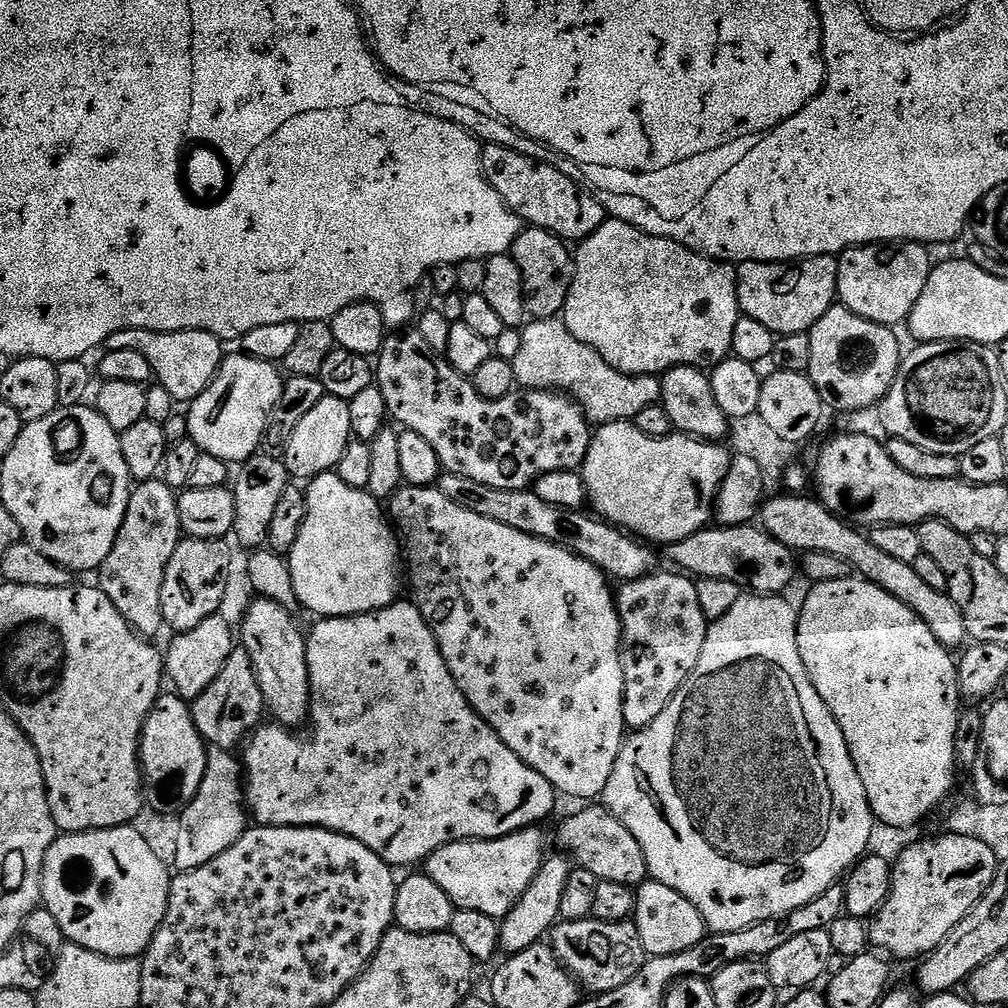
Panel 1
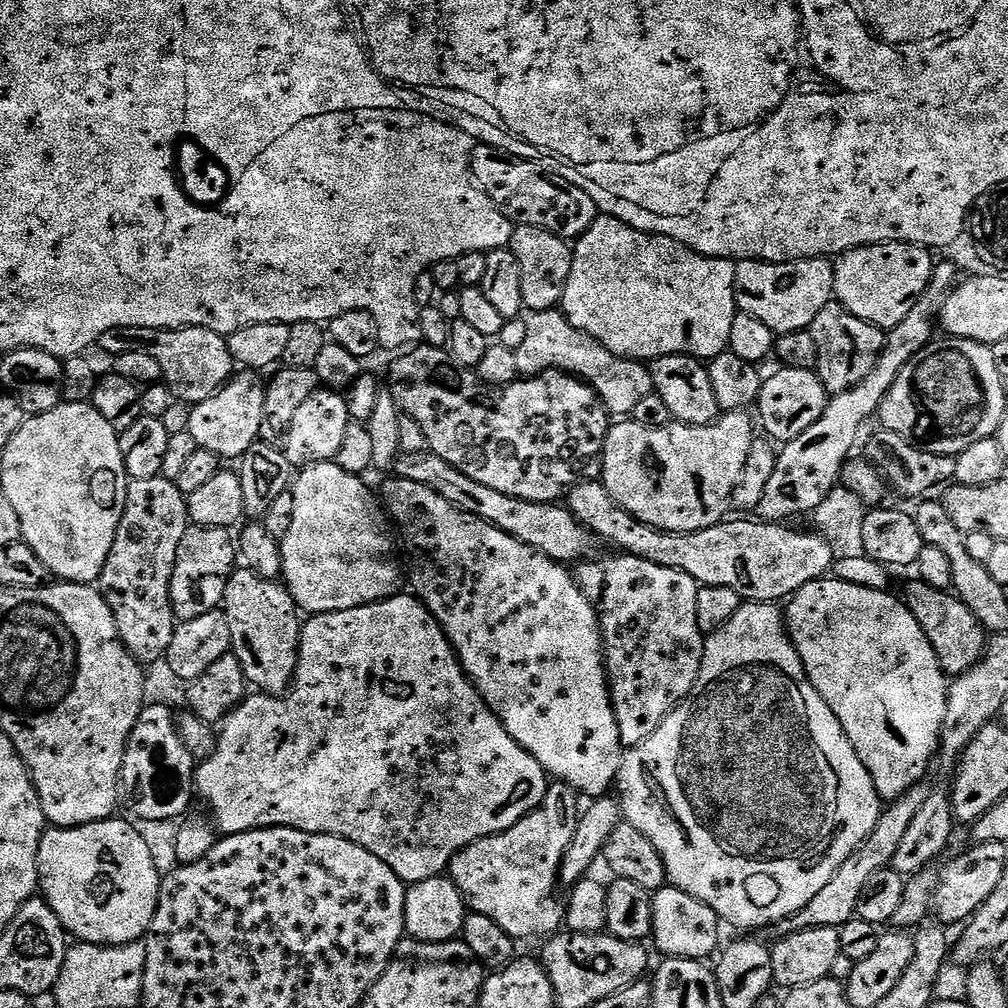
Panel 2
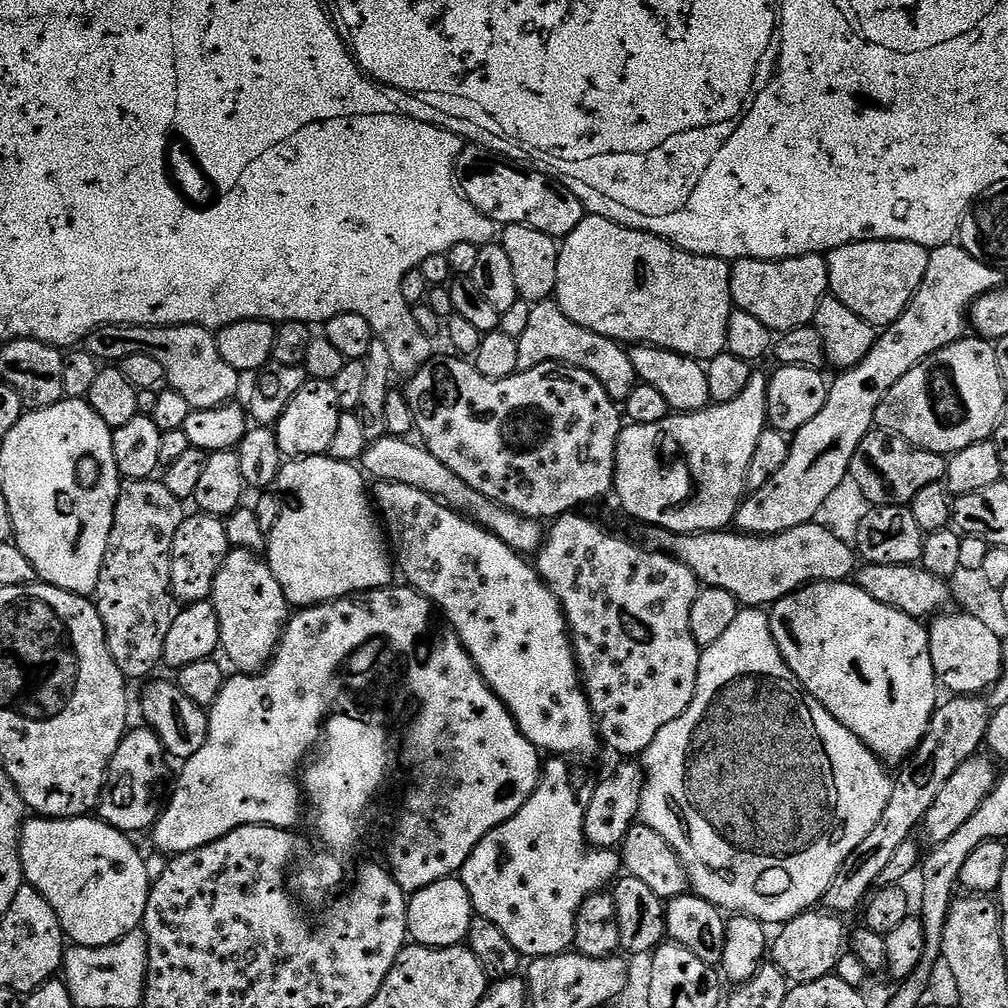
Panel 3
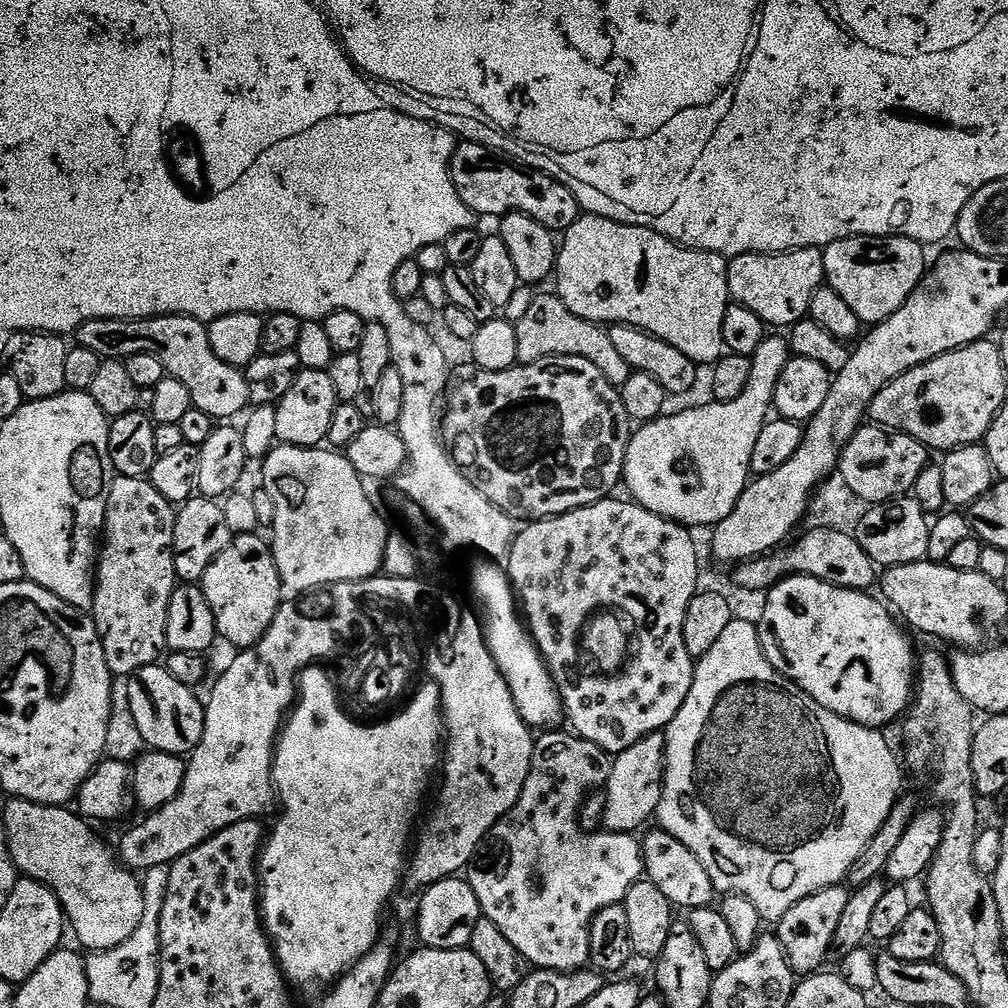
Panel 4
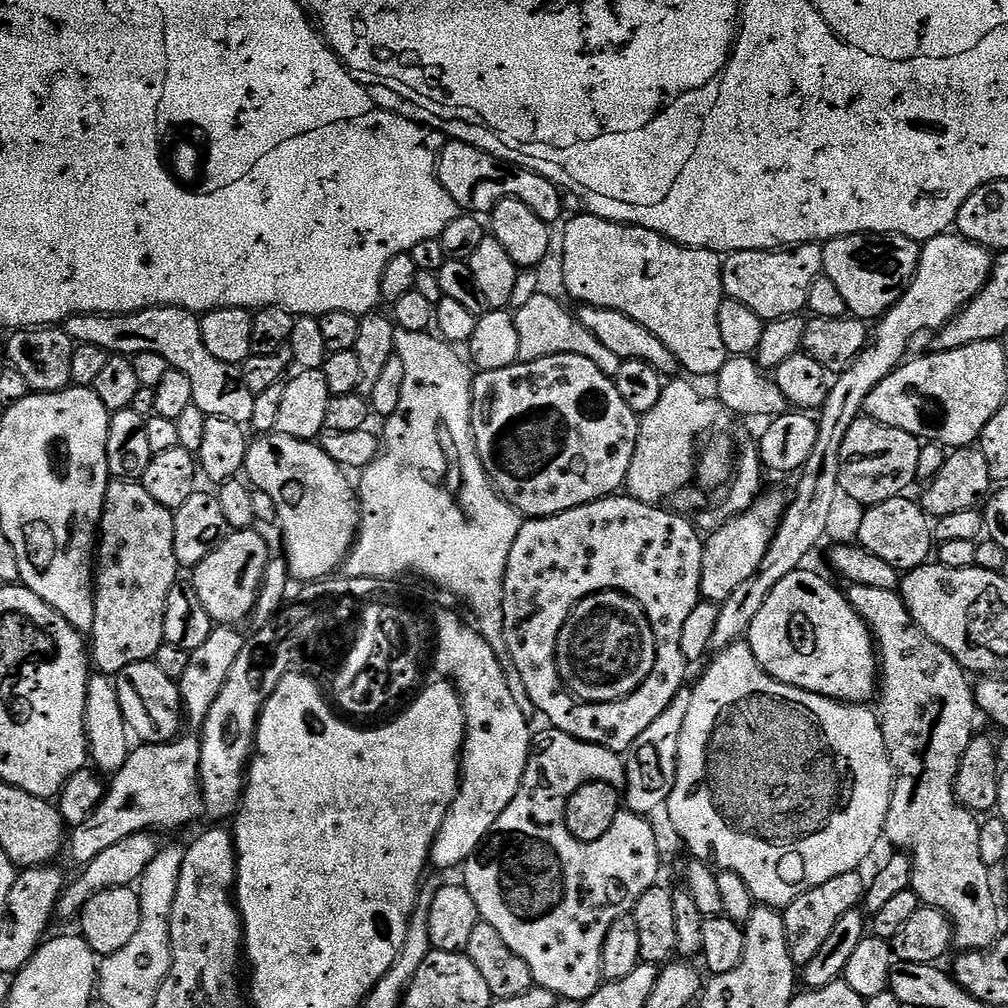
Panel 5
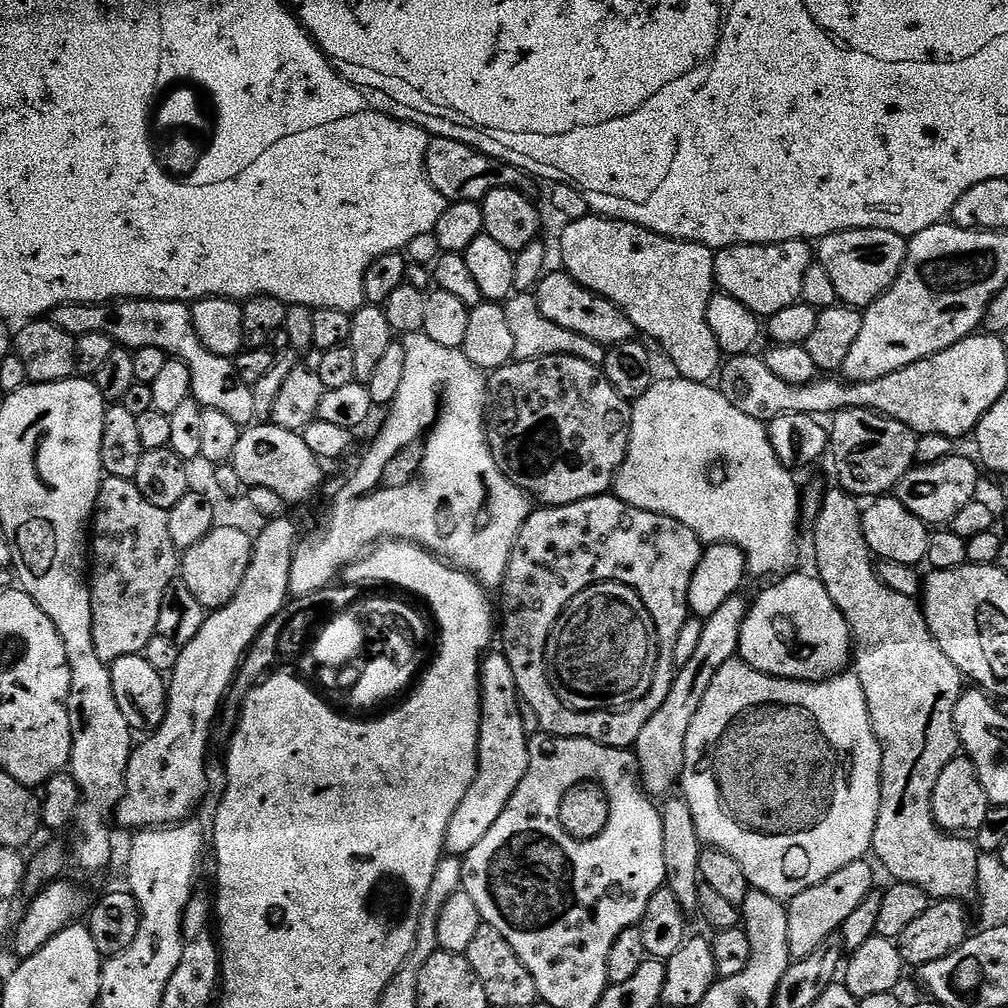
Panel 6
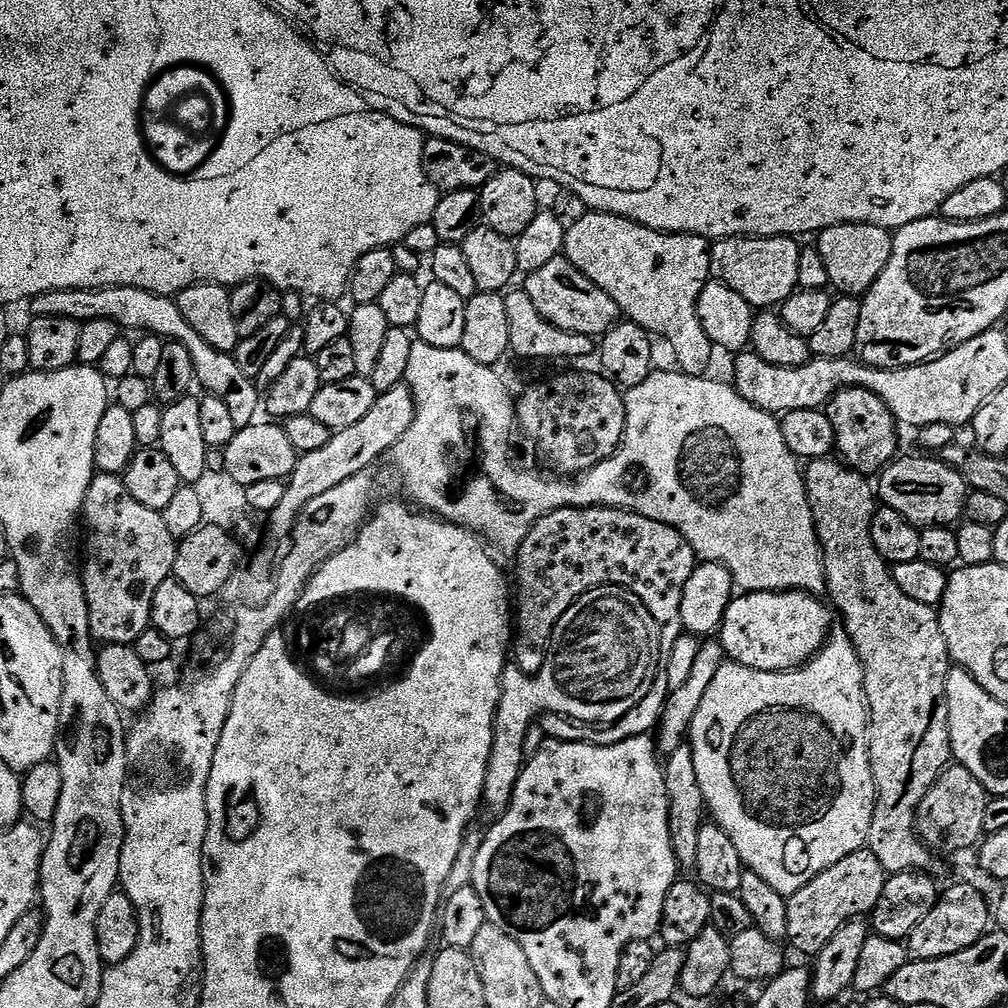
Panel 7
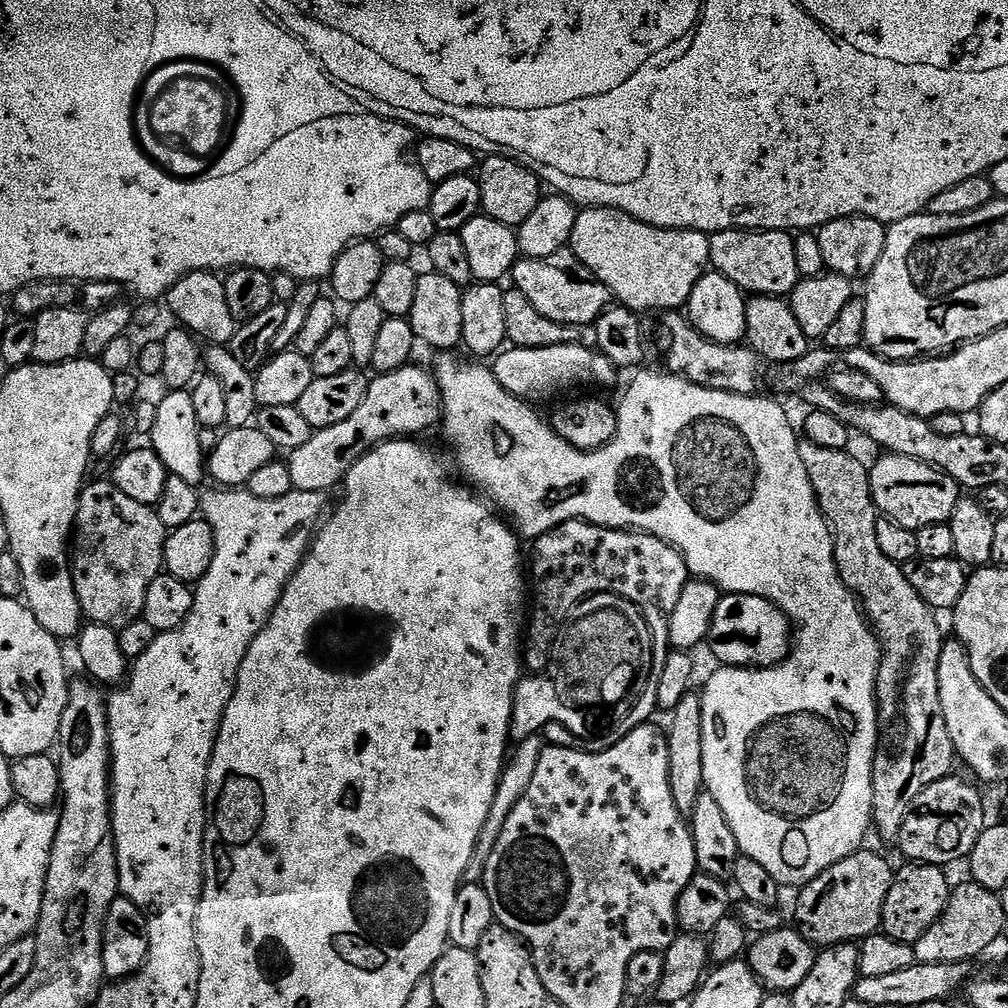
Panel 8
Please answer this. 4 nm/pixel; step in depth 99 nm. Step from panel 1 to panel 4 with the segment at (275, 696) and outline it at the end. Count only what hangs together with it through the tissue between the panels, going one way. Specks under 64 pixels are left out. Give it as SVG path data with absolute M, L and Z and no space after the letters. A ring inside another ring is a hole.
M247 532L241 536L233 535L230 546L210 562L210 570L206 570L200 579L199 588L206 594L206 602L210 602L210 610L214 610L214 622L221 641L233 644L233 649L252 648L270 630L270 622L274 622L274 614L278 614L282 603L282 585L278 566L272 557L272 546L267 539L263 540L256 532Z

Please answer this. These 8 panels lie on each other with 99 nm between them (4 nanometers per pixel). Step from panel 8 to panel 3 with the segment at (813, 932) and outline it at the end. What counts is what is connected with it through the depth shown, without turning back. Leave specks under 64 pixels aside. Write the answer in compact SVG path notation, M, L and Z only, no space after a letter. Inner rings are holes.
M809 910L798 914L793 920L786 921L779 929L780 932L770 944L770 960L782 970L782 974L793 985L806 982L818 982L818 978L826 978L835 973L839 958L846 952L846 932L844 936L844 924L839 915L827 910Z

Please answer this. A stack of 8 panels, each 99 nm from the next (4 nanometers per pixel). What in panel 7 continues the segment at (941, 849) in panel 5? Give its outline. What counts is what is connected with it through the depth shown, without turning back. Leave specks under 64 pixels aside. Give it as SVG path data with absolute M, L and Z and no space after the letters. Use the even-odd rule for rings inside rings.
M825 458L823 460L809 460L807 461L806 467L803 469L804 473L804 485L806 486L806 494L808 495L808 501L810 502L810 510L812 511L812 517L814 518L814 526L816 527L816 537L820 543L820 553L824 559L824 582L826 585L826 596L829 601L834 605L836 603L835 611L838 613L840 611L840 616L844 619L844 624L842 624L843 631L848 633L848 637L852 640L852 645L854 650L858 654L858 658L862 662L862 670L864 671L864 689L866 690L866 698L868 699L868 711L870 713L870 723L868 726L868 761L872 764L872 777L876 783L876 805L874 806L874 814L872 815L872 821L870 822L870 834L868 835L868 843L866 845L867 851L874 854L874 858L878 858L878 862L882 862L885 873L891 874L893 872L914 872L917 870L928 870L931 869L932 859L934 859L934 853L932 849L927 848L920 840L920 835L916 833L916 811L918 806L922 802L922 798L926 798L926 794L930 790L930 786L934 786L934 782L939 776L942 775L945 768L949 767L950 761L953 759L952 750L951 750L951 738L950 730L948 729L948 712L947 712L947 696L946 696L946 686L947 686L947 676L950 671L950 657L948 655L948 647L946 646L946 638L942 634L940 629L940 613L936 608L931 608L930 606L922 606L922 602L914 602L914 598L908 597L906 594L902 594L902 586L898 586L898 582L894 582L892 577L892 569L887 562L882 558L882 554L878 554L878 549L874 547L874 538L870 538L870 526L874 522L874 514L876 513L878 507L878 496L874 491L874 484L869 477L862 475L860 472L854 471L854 469L848 467L847 464L841 462L836 458Z

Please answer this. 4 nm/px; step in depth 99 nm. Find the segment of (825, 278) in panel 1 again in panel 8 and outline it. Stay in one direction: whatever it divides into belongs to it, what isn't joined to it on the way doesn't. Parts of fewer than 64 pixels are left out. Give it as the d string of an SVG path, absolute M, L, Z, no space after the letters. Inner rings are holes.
M731 228L711 233L708 245L711 267L730 278L746 294L788 298L802 279L794 259L794 239L787 232Z

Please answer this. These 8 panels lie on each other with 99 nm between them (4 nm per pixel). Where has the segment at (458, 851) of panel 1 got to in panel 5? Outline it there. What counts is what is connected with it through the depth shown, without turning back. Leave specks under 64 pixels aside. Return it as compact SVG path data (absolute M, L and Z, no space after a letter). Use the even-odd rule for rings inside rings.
M551 726L545 727L545 729L545 732L540 732L537 736L535 733L534 739L531 741L528 765L522 774L518 794L514 794L514 802L510 802L510 806L506 806L506 810L502 810L498 822L494 822L492 831L484 839L484 843L464 861L462 865L462 873L464 872L462 887L468 891L470 898L474 898L474 906L480 912L480 919L490 922L490 926L494 926L494 930L498 930L498 934L502 934L506 946L510 946L510 950L514 950L514 954L518 954L518 958L522 958L522 962L526 962L526 966L530 966L532 983L535 987L550 990L561 1001L577 1000L577 1002L583 1002L589 1000L602 983L600 959L602 958L602 942L606 942L606 930L610 930L610 926L618 918L629 915L632 909L636 907L638 898L642 898L642 894L646 894L646 890L657 887L659 880L656 879L660 876L660 844L656 841L655 830L652 829L651 823L653 821L639 816L636 812L627 810L621 810L614 827L607 834L602 834L602 839L599 842L583 844L578 842L578 838L570 838L570 830L566 830L566 822L562 814L564 796L568 796L568 792L572 792L572 788L576 788L576 784L580 784L580 780L588 780L588 776L604 776L604 780L624 780L624 760L621 753L612 752L608 748L591 744L585 740L579 740L570 734L559 732Z

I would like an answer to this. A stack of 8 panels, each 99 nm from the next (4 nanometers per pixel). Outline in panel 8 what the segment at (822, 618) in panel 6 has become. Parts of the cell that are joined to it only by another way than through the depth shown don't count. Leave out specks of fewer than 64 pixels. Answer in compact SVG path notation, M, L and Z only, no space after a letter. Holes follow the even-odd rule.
M750 594L721 595L708 625L707 647L712 647L719 663L733 668L771 668L780 663L790 651L794 628L786 613L778 610L766 598Z

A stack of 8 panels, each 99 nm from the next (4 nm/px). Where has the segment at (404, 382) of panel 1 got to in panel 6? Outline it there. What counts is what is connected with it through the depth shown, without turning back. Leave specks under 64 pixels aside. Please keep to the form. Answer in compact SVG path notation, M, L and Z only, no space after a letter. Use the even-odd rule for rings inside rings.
M539 356L536 360L516 360L504 368L498 368L487 377L487 382L490 401L490 415L486 420L488 445L494 454L494 462L498 462L498 470L502 470L502 474L510 478L514 486L527 492L533 501L554 508L560 508L563 504L582 502L591 496L603 496L613 487L616 472L628 453L628 443L632 433L632 409L629 401L624 400L622 394L614 390L614 386L610 386L610 382L604 377L603 367L573 356Z

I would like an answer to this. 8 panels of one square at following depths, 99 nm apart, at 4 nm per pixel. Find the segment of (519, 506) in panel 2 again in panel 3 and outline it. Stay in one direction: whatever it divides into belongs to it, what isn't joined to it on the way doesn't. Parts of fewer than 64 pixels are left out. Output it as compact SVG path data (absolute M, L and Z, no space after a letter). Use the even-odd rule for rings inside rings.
M387 434L381 436L379 440L371 441L362 457L363 471L371 479L373 476L373 481L385 480L391 484L414 486L414 490L422 490L430 494L441 504L447 504L449 508L461 514L467 514L481 527L502 538L502 542L506 542L506 546L510 546L515 552L535 554L540 551L546 539L546 528L541 521L526 518L478 494L478 490L466 486L466 482L462 482L462 478L458 478L458 474L454 474L450 466L442 466L442 462L438 462L438 458L434 458L434 454L430 454L430 450L425 448L423 443L411 444L412 442L411 439L402 436Z

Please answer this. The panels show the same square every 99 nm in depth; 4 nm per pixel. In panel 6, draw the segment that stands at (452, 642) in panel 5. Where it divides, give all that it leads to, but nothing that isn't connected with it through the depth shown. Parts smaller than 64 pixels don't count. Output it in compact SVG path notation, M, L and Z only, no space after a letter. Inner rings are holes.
M489 651L480 666L480 741L476 777L466 798L462 798L454 812L454 818L450 818L444 843L449 856L463 858L486 838L490 826L502 818L502 810L506 810L510 798L514 798L514 790L518 790L518 782L522 782L526 774L530 738L522 730L521 703L510 662L506 662L503 651Z

